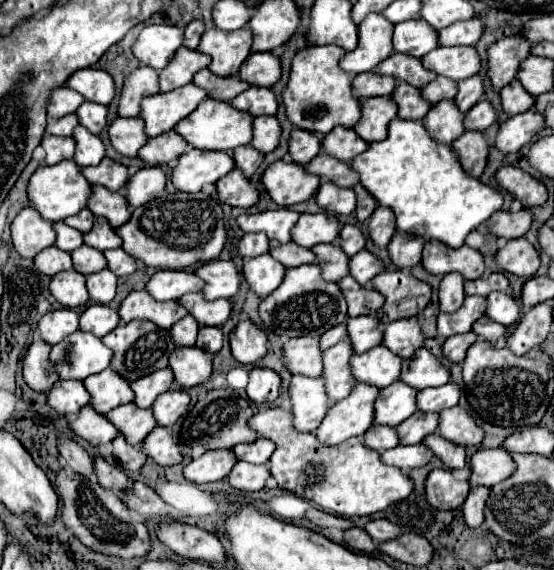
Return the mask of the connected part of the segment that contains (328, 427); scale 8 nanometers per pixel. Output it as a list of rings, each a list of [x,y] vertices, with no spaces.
[[[357,383],[349,397],[331,405],[329,413],[317,429],[317,439],[325,445],[339,445],[351,435],[361,437],[373,425],[375,399],[379,389],[367,383]]]

